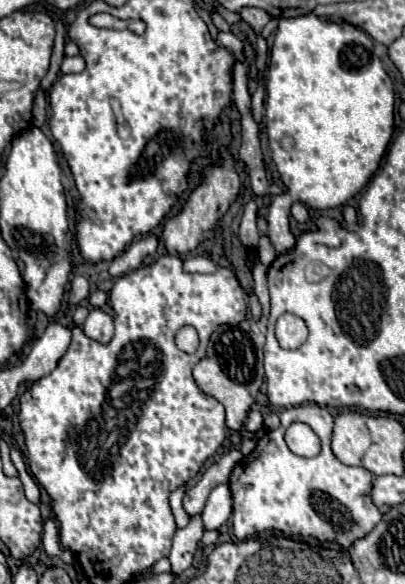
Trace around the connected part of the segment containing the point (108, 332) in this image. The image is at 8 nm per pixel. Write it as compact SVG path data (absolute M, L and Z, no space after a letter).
M91 309L89 317L83 325L83 331L87 337L99 341L99 343L109 343L111 335L113 335L113 317L109 313L105 313L103 309Z

